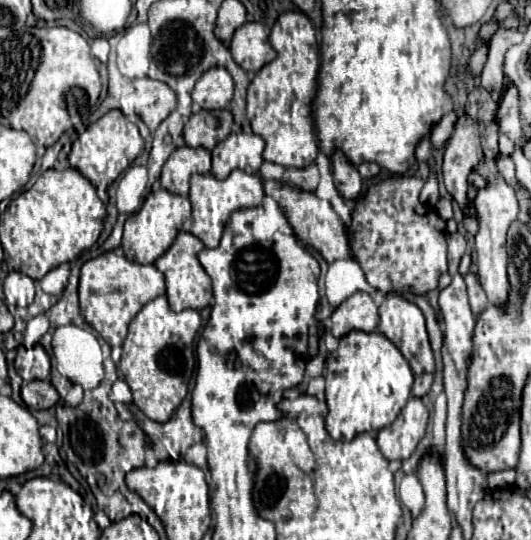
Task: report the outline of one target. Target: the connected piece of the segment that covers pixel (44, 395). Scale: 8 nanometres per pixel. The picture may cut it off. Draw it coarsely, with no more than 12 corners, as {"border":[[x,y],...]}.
{"border":[[31,380],[21,386],[29,410],[47,410],[59,394],[49,380]]}

